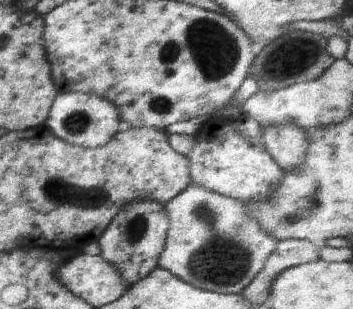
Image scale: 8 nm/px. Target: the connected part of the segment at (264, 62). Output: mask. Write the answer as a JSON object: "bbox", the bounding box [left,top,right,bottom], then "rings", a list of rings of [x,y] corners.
{"bbox":[251,29,335,93],"rings":[[[293,29],[277,37],[256,56],[251,67],[252,77],[259,83],[257,92],[272,93],[285,87],[319,78],[335,59],[328,53],[328,39],[323,35]]]}

